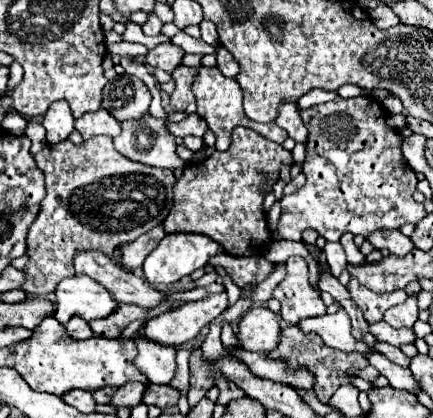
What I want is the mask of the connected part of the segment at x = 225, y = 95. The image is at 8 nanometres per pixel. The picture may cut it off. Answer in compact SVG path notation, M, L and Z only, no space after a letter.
M199 66L197 68L197 76L193 82L193 94L197 98L197 114L207 122L207 126L215 132L217 136L217 150L227 150L229 148L229 140L231 140L231 132L235 126L247 126L253 128L255 132L261 132L261 136L267 136L267 140L273 140L277 144L283 144L287 140L287 132L283 128L279 128L275 122L269 124L259 124L253 122L245 116L243 110L243 92L241 86L237 84L235 78L227 78L221 74L219 68L207 68L207 66Z

